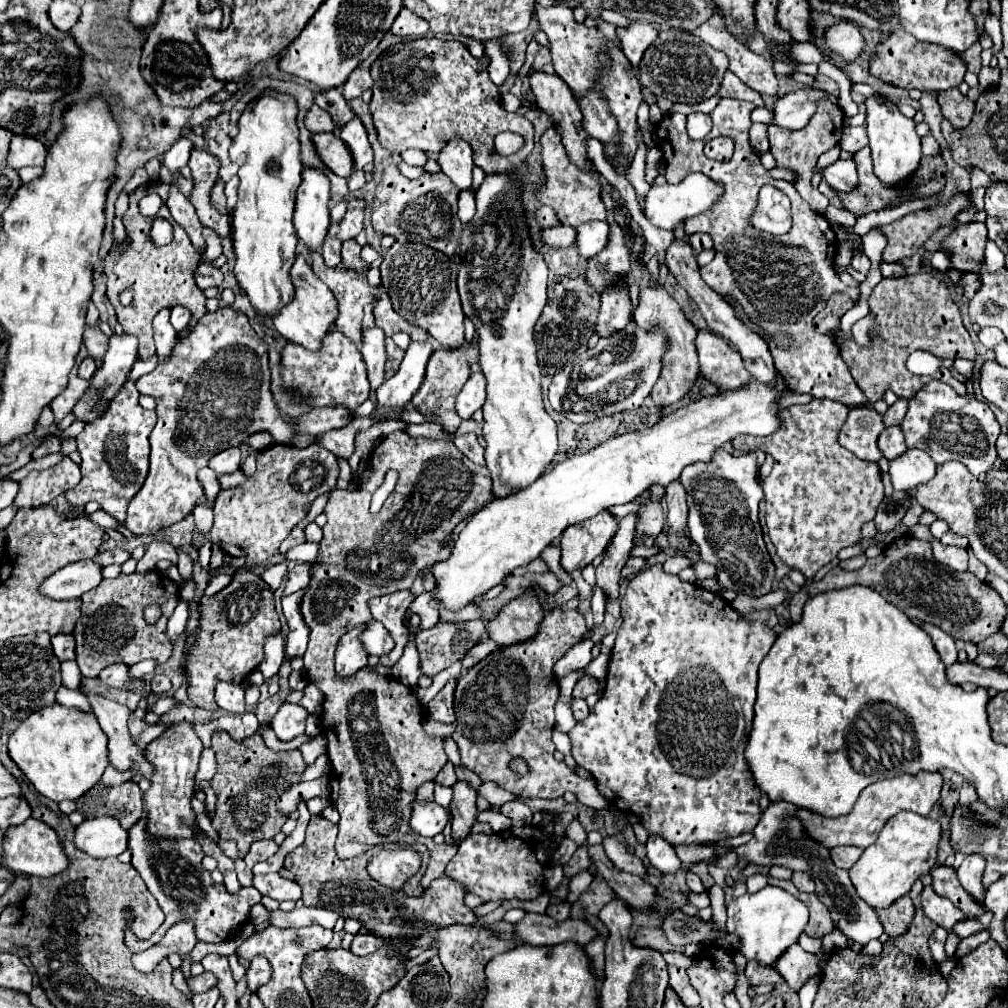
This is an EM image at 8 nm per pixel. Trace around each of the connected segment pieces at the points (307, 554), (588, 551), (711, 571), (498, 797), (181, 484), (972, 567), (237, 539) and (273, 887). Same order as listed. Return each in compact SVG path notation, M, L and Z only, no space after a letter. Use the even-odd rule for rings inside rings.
M303 543L299 547L293 547L285 559L293 561L293 563L313 563L319 551L319 543Z
M607 511L587 519L585 523L577 523L577 525L571 525L567 527L567 531L561 535L561 567L571 573L575 569L583 569L587 567L589 563L593 563L595 557L603 555L607 545L611 543L613 535L617 533L617 521L615 517L611 517Z
M697 561L697 563L693 563L691 565L693 569L695 569L695 573L697 573L697 579L707 579L707 577L715 577L717 575L717 567L713 567L713 565L707 565L707 563L701 563L701 561Z
M493 781L483 782L479 793L481 793L483 798L487 799L489 804L493 807L501 807L501 805L507 803L507 801L517 801L517 799L519 799L517 795L513 795L513 793L505 791L505 789L501 789L501 787L499 787L497 783L493 783Z
M223 307L215 313L203 315L193 331L187 337L179 337L173 345L173 355L167 363L159 363L151 373L143 375L137 381L139 393L155 397L157 425L151 431L151 467L141 491L131 499L127 507L125 527L133 535L155 535L157 531L185 519L195 501L203 495L203 489L197 481L197 471L209 463L213 455L223 449L239 447L247 435L257 431L269 431L275 443L289 443L295 435L293 427L279 417L275 399L271 395L271 373L267 363L267 345L251 329L249 319L231 309Z
M968 546L967 553L969 557L968 561L968 571L973 573L977 579L985 579L985 575L987 575L987 567L985 565L981 565L977 559L975 559L974 553L971 553L971 547Z
M271 445L257 453L257 471L235 489L221 491L213 507L215 523L205 539L217 543L231 557L247 555L247 563L261 563L279 553L279 545L291 529L307 515L311 501L335 489L339 477L337 457L321 445L293 449L289 445ZM305 467L305 491L291 485L291 473Z
M279 873L253 875L253 887L275 901L297 901L301 899L301 887L295 881L283 879Z

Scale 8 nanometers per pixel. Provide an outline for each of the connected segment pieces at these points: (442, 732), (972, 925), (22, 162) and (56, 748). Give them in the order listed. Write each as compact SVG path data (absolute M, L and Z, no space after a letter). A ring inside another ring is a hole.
M425 719L423 727L425 727L425 731L427 731L429 735L437 735L437 737L447 737L448 735L452 735L455 731L456 723L446 724L438 721L433 721L433 719Z
M965 919L957 925L953 925L951 933L955 933L959 939L965 939L965 937L971 937L971 935L975 935L979 931L985 931L985 929L989 929L989 927L983 927L977 919Z
M15 135L11 139L9 157L7 157L9 167L13 167L13 169L21 169L27 165L43 167L45 157L47 157L47 149L39 139L31 139L31 137L23 137L23 135Z
M59 703L43 707L17 727L17 731L9 737L9 755L33 787L55 803L63 799L79 799L101 779L105 767L109 765L107 735L101 731L95 715L83 715L81 711Z

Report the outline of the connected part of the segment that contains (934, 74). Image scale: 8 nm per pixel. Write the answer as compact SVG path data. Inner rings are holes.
M897 27L889 37L875 47L875 53L869 61L869 73L879 77L885 83L891 83L901 89L919 89L919 91L945 91L957 87L963 81L967 67L957 53L937 47L935 43L917 43L903 27Z

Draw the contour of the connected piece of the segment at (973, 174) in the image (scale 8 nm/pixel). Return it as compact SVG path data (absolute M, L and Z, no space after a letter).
M973 167L973 171L970 172L971 187L976 189L979 187L988 188L992 185L990 178L979 168Z

